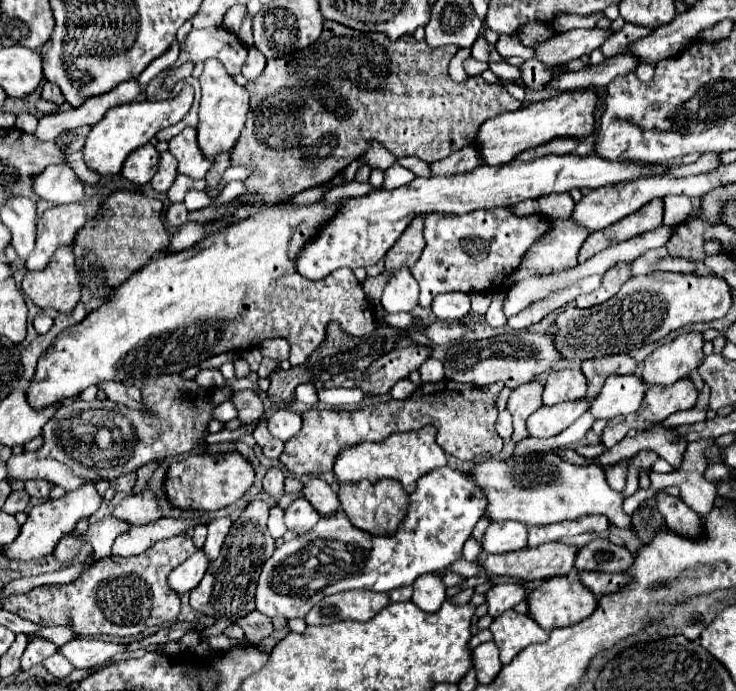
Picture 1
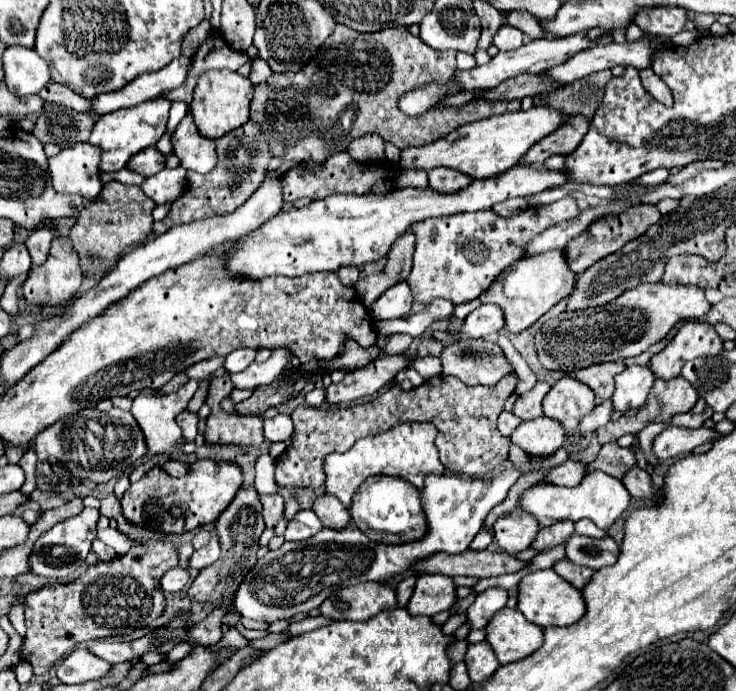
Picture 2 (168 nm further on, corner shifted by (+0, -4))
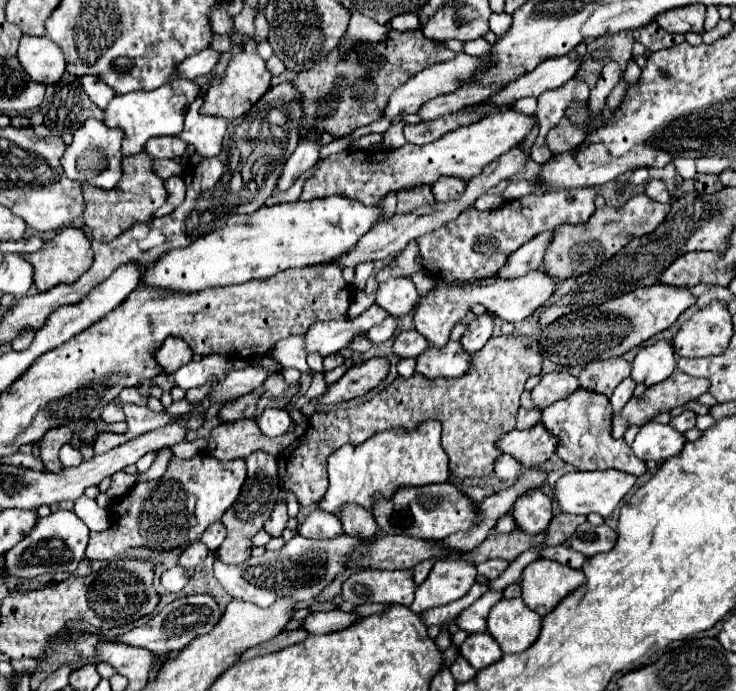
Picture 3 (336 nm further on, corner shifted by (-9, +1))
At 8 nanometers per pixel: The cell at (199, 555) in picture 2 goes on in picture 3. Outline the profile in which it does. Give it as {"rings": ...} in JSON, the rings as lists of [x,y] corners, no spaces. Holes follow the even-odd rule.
{"rings":[[[194,542],[194,544],[190,544],[190,546],[180,554],[178,564],[180,564],[182,568],[196,568],[198,564],[204,562],[204,558],[208,556],[208,552],[210,552],[210,550],[208,550],[202,542]]]}

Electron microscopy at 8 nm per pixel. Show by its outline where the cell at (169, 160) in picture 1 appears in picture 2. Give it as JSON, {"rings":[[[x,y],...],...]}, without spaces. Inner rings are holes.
{"rings":[[[183,167],[163,169],[161,173],[145,179],[141,183],[141,191],[151,197],[157,205],[177,199],[187,185],[187,171]]]}

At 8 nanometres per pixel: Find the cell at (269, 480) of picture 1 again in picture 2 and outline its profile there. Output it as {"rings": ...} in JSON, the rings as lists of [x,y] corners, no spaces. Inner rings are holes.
{"rings":[[[281,493],[259,495],[259,501],[263,505],[263,519],[265,519],[267,527],[275,527],[279,517],[283,515],[283,497],[281,497]]]}

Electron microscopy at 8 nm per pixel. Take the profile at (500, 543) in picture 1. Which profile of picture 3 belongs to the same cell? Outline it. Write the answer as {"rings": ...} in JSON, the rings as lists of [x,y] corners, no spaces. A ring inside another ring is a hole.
{"rings":[[[534,488],[534,492],[526,492],[526,496],[514,504],[512,514],[524,532],[540,534],[554,516],[554,504],[544,488]]]}

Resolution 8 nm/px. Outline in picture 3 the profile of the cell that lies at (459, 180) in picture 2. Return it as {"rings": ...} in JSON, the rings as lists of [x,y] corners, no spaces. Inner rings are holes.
{"rings":[[[442,178],[442,180],[438,180],[432,186],[432,192],[434,192],[434,198],[438,202],[450,202],[450,200],[462,196],[464,188],[466,188],[466,182],[464,180],[458,180],[458,178]]]}

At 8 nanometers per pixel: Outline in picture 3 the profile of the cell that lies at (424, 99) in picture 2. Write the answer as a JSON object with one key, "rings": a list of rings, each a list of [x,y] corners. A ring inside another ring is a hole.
{"rings":[[[456,54],[454,60],[448,60],[448,62],[440,62],[440,64],[434,64],[422,72],[418,72],[416,76],[412,76],[404,86],[400,86],[398,90],[392,92],[384,112],[382,112],[382,118],[398,118],[402,114],[416,114],[418,108],[426,102],[426,100],[432,100],[440,94],[448,94],[448,92],[454,92],[458,86],[458,82],[462,80],[468,80],[474,76],[474,72],[478,68],[482,68],[486,64],[486,60],[482,58],[474,58],[474,56],[466,56],[466,54]]]}

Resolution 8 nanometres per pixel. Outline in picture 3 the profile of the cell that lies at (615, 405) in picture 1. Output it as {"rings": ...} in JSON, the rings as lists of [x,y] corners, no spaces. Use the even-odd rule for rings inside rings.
{"rings":[[[658,340],[652,346],[644,346],[634,362],[632,362],[632,378],[636,382],[644,382],[646,386],[658,384],[666,380],[676,370],[676,352],[672,348],[672,342]]]}

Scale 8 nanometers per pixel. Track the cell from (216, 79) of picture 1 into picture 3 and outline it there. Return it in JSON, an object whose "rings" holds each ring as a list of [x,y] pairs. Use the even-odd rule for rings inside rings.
{"rings":[[[246,42],[244,50],[230,60],[224,76],[208,88],[202,112],[208,116],[222,116],[226,120],[234,120],[246,114],[252,104],[264,96],[264,92],[270,88],[270,78],[272,74],[266,70],[266,62],[256,54],[256,42]]]}

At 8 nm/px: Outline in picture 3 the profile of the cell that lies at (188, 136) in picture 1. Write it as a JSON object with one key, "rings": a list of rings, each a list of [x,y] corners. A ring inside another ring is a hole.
{"rings":[[[196,98],[194,104],[190,104],[188,108],[180,138],[190,146],[194,146],[198,154],[212,158],[218,156],[218,152],[222,150],[222,138],[228,120],[222,120],[218,116],[204,116],[200,108],[202,108],[202,98]]]}

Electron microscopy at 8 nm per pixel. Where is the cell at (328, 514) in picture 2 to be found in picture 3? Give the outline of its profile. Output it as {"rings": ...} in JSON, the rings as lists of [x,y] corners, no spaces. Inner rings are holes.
{"rings":[[[346,504],[340,512],[340,522],[344,526],[344,532],[348,536],[358,536],[358,538],[370,538],[378,532],[378,524],[372,516],[370,510],[356,506],[356,504]]]}

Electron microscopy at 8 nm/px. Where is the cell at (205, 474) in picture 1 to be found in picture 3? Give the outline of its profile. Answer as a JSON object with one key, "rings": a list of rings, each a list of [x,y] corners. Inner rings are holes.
{"rings":[[[200,452],[190,460],[172,458],[160,480],[136,482],[128,494],[112,502],[110,510],[118,528],[90,532],[86,558],[114,560],[130,548],[150,548],[154,552],[182,550],[186,544],[198,542],[202,532],[222,518],[238,498],[244,480],[246,464],[242,458],[222,462],[206,452]]]}

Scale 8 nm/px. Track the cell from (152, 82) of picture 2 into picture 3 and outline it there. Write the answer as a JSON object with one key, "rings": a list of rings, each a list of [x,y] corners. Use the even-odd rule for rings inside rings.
{"rings":[[[206,48],[206,50],[202,50],[202,52],[186,58],[184,62],[180,62],[176,74],[178,74],[178,76],[186,76],[186,78],[204,76],[204,74],[208,74],[208,72],[216,66],[218,58],[220,58],[220,54],[218,54],[216,50]]]}

